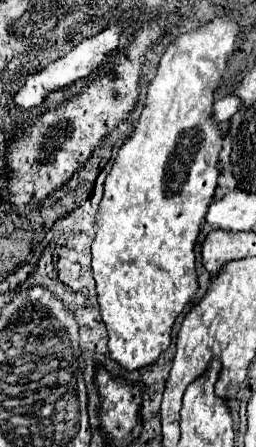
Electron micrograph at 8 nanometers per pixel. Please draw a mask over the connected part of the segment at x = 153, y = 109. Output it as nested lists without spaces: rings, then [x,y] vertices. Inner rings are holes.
[[[219,18],[219,20],[213,20],[209,24],[205,24],[203,28],[199,30],[193,30],[189,34],[181,34],[179,38],[175,38],[165,54],[161,56],[161,62],[159,62],[159,68],[157,68],[157,74],[155,78],[151,80],[149,84],[149,90],[147,90],[147,98],[145,98],[145,106],[143,106],[143,112],[139,116],[139,124],[135,126],[135,132],[133,136],[121,146],[121,150],[117,152],[117,158],[115,158],[115,164],[105,180],[105,194],[103,194],[103,200],[99,204],[99,210],[97,210],[97,218],[95,218],[95,238],[93,238],[93,244],[91,244],[91,254],[93,254],[93,276],[95,276],[95,282],[97,282],[97,300],[99,300],[99,308],[101,308],[101,320],[105,322],[105,328],[107,328],[107,336],[109,336],[109,354],[115,362],[119,362],[125,370],[139,370],[143,366],[149,366],[153,364],[161,352],[165,352],[169,348],[169,342],[171,342],[171,328],[173,328],[173,322],[175,318],[183,312],[183,308],[187,306],[187,302],[193,298],[193,294],[197,292],[197,272],[195,272],[195,252],[193,252],[193,246],[197,242],[197,236],[199,236],[199,230],[205,222],[205,214],[207,214],[207,208],[213,200],[213,192],[217,188],[217,178],[219,178],[219,168],[217,168],[217,158],[219,158],[219,150],[221,150],[221,142],[223,142],[223,136],[221,136],[221,130],[219,130],[219,124],[213,122],[211,118],[211,110],[213,110],[213,92],[215,88],[219,86],[219,80],[221,80],[221,74],[225,70],[225,60],[229,54],[233,54],[235,50],[235,40],[237,40],[237,34],[239,34],[239,24],[235,20],[229,20],[229,18]]]

